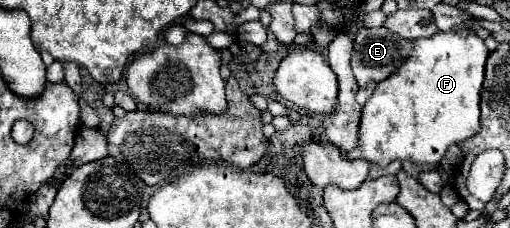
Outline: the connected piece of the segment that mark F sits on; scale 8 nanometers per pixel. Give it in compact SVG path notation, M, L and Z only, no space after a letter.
M447 30L437 32L429 38L413 40L413 52L393 76L377 84L373 96L363 106L361 126L359 126L359 146L345 156L365 158L379 166L385 166L393 160L409 160L415 164L439 164L445 150L451 144L459 144L475 136L481 128L479 122L479 92L485 76L485 60L489 50L473 30Z

